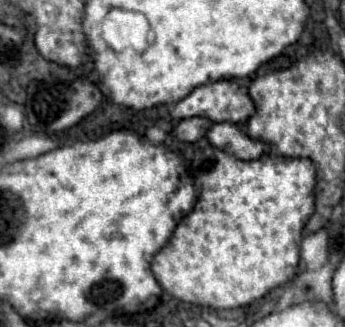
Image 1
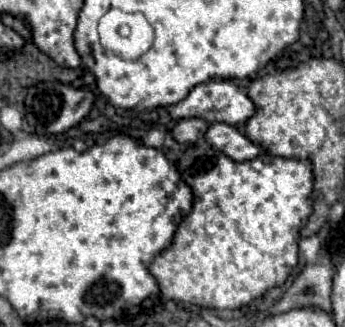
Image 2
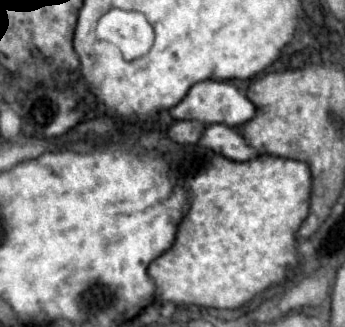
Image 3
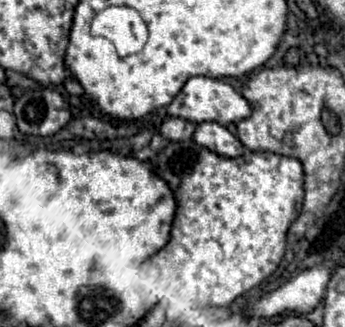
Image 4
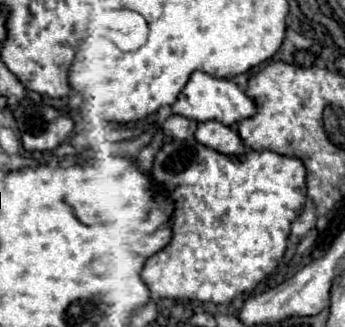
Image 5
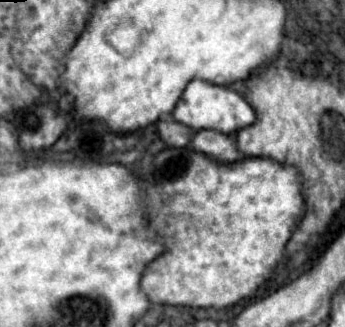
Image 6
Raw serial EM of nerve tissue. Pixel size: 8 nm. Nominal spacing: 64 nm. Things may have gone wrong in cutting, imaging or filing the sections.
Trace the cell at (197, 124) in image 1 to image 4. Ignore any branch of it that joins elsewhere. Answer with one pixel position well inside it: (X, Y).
(173, 129)

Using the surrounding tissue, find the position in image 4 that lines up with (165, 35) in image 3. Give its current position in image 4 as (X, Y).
(160, 31)

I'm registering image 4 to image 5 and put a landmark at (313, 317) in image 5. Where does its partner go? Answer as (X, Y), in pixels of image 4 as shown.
(308, 319)

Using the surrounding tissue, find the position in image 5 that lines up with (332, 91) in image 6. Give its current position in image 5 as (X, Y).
(332, 85)

